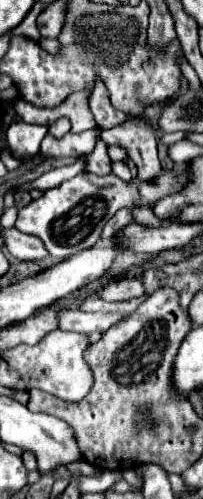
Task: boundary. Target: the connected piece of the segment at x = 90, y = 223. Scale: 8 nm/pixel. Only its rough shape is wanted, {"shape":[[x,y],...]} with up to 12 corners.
{"shape":[[76,177],[18,209],[16,229],[66,259],[94,247],[106,221],[186,183]]}

